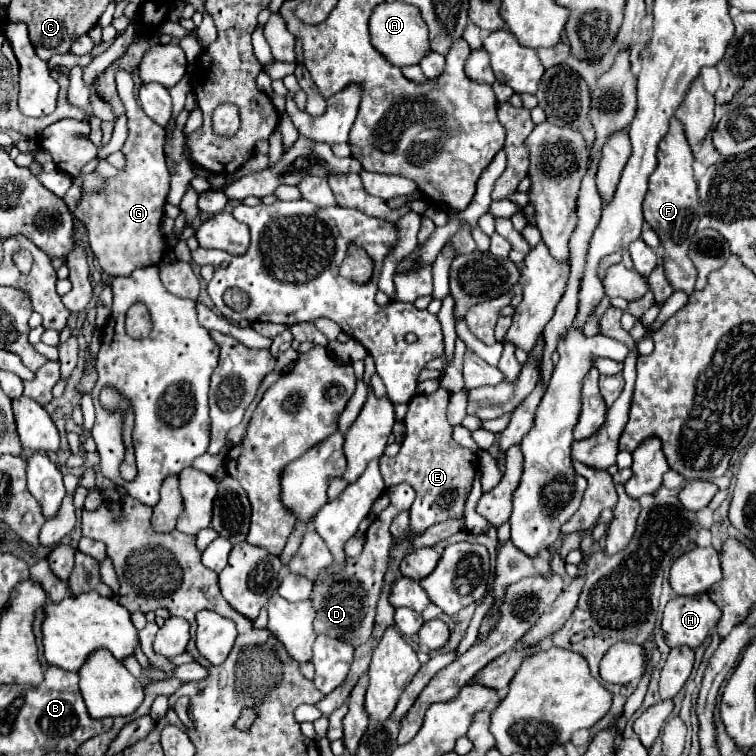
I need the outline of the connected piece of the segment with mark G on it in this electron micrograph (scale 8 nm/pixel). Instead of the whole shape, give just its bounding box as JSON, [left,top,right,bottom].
[74,71,170,277]

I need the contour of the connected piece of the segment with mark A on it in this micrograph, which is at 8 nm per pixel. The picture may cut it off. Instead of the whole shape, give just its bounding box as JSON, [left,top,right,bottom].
[370,1,430,67]

